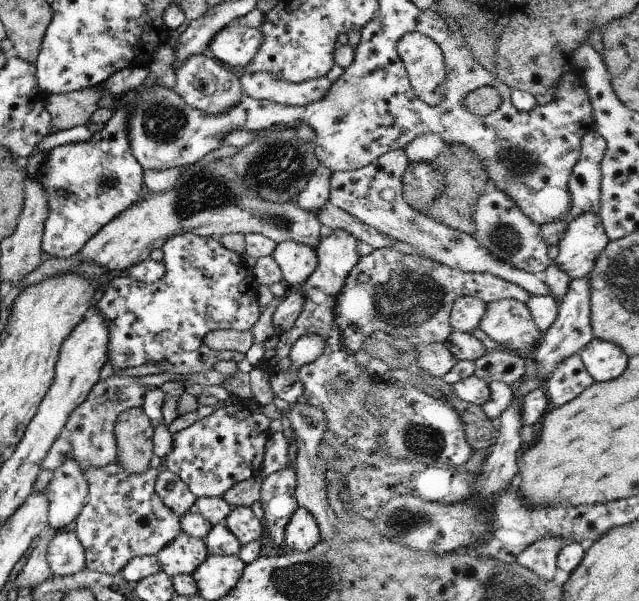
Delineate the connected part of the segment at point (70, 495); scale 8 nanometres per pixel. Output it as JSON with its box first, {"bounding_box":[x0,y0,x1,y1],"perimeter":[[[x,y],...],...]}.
{"bounding_box":[46,457,88,531],"perimeter":[[[73,457],[52,470],[53,476],[46,485],[49,506],[47,526],[54,531],[69,529],[79,511],[87,502],[88,486],[84,472],[79,470]]]}

